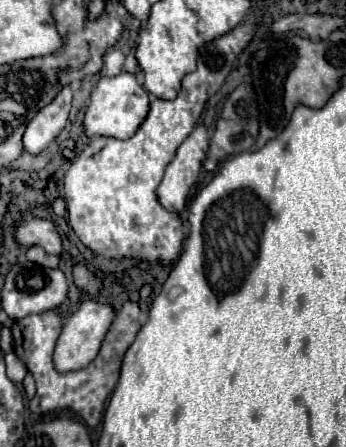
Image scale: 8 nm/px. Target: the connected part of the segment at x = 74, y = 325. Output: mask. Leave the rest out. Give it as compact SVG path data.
M86 299L82 301L82 305L78 307L76 313L72 313L68 317L68 321L64 323L64 329L62 329L62 335L56 343L56 349L54 349L54 365L60 373L64 371L78 371L82 367L86 367L100 351L100 345L104 341L104 335L110 327L114 319L114 309L112 305L108 303L98 303L98 301L92 301L92 299Z

